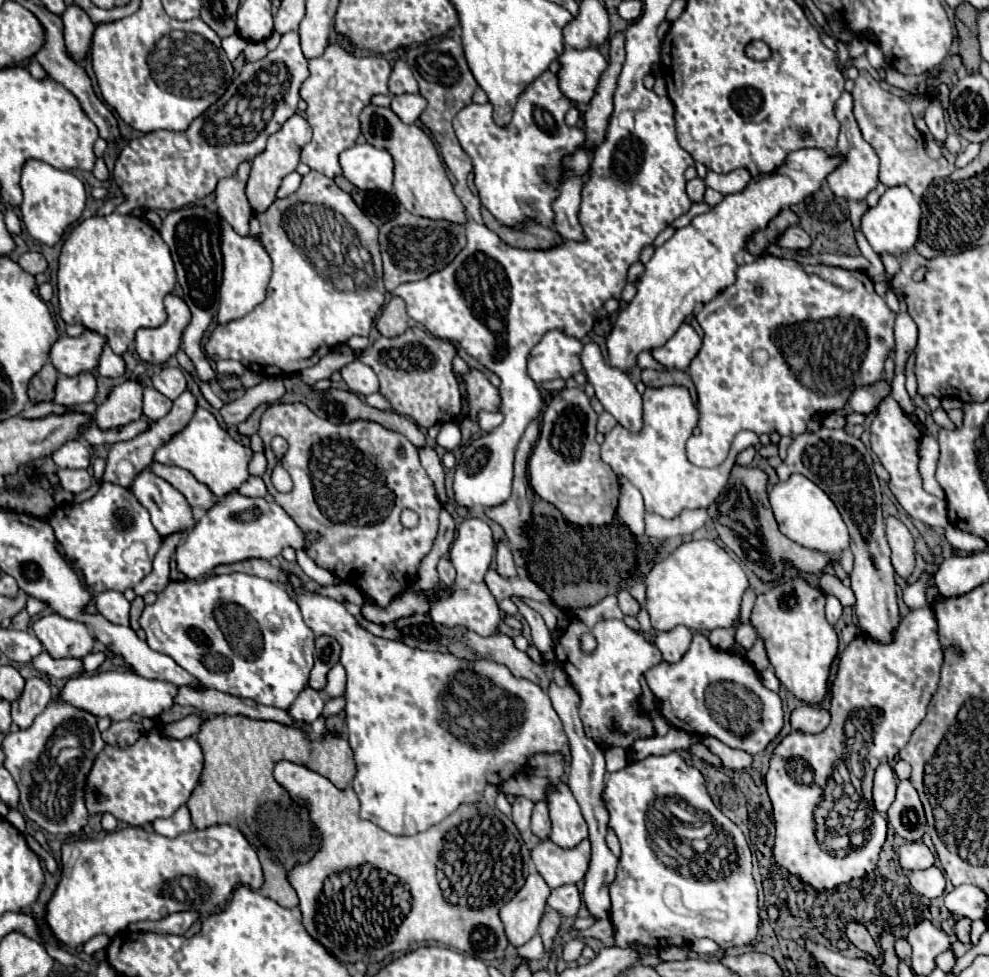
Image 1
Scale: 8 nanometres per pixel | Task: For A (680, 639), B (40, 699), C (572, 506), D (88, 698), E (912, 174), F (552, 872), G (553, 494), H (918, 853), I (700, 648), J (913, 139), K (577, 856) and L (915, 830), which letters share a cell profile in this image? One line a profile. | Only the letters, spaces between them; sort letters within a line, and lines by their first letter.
A
B
C G
D
E J
F K
H
I
L

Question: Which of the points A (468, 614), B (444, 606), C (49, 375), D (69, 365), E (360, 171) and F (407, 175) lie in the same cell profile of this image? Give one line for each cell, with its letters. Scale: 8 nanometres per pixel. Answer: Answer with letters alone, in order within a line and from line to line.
A B
C
D
E
F

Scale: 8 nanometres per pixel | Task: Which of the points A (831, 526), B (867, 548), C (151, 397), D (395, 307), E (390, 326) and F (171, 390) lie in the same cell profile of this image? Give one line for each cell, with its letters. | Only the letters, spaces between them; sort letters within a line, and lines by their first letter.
A
B
C
D E
F

